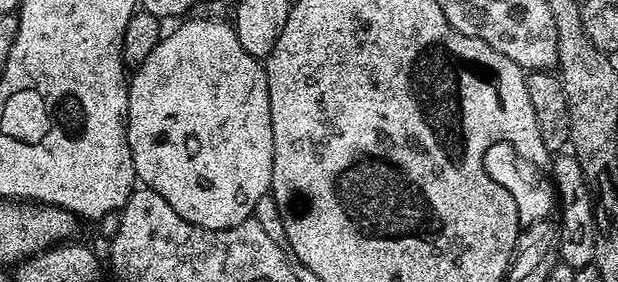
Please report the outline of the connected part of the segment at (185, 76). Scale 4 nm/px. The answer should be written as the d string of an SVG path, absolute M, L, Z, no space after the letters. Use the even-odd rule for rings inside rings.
M221 18L186 19L173 33L162 35L160 42L151 50L151 54L142 64L136 65L129 85L129 145L131 158L137 171L137 179L144 187L154 188L163 199L171 205L171 210L179 214L179 218L187 218L195 226L203 226L207 230L227 230L239 226L252 217L255 202L259 198L270 195L273 187L273 135L271 134L271 102L269 87L265 77L265 69L258 57L247 54L243 46L239 46L237 32L232 23Z

